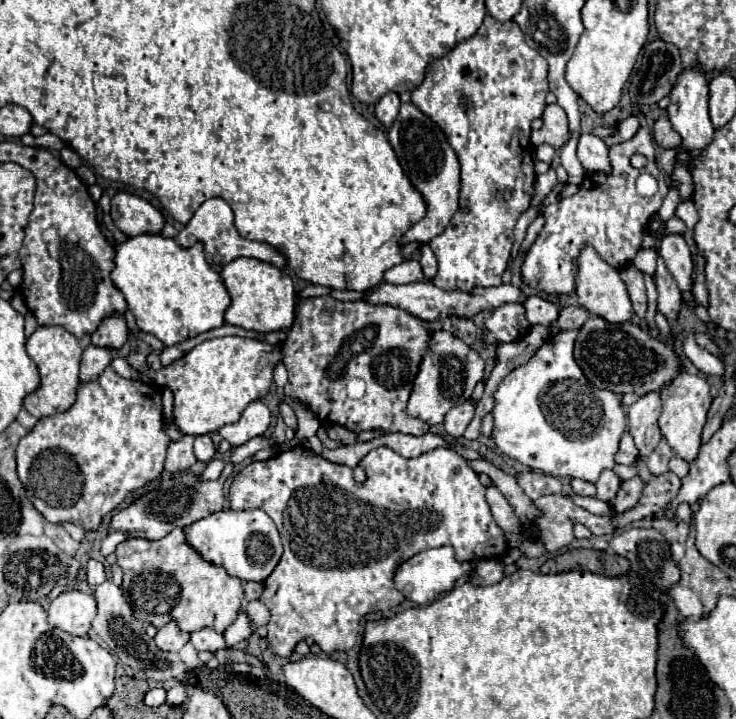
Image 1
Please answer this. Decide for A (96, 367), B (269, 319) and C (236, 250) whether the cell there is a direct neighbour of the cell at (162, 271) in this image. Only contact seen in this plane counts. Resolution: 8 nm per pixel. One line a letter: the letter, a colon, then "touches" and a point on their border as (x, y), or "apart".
A: apart
B: touches (228, 295)
C: touches (193, 245)

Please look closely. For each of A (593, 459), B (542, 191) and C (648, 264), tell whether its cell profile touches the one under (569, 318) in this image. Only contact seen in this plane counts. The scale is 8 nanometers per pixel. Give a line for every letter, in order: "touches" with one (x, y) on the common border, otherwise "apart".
A: touches (568, 329)
B: apart
C: apart

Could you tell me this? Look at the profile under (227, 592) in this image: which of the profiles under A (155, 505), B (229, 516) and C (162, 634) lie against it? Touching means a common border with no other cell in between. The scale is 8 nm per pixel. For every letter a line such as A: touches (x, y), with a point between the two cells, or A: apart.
A: touches (157, 539)
B: touches (209, 561)
C: touches (177, 624)

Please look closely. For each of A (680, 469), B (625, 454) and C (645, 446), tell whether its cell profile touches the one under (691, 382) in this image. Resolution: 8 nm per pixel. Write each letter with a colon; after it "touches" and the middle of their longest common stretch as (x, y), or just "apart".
A: touches (682, 458)
B: apart
C: touches (660, 415)

